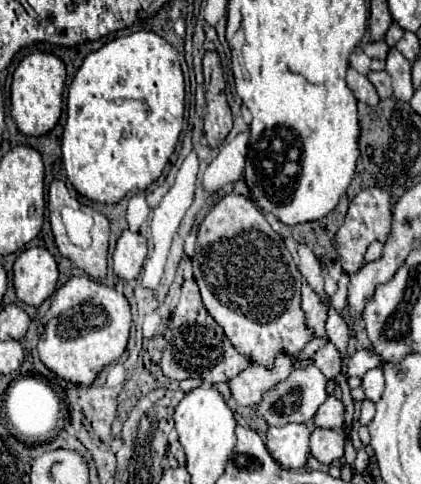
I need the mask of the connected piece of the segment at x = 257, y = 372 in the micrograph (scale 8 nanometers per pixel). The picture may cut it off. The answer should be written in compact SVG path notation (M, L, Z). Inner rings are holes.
M284 354L276 356L272 368L252 364L230 382L232 396L236 398L238 404L256 406L256 402L260 402L262 398L262 392L272 388L276 382L284 380L290 374L290 370L292 370L292 362Z

